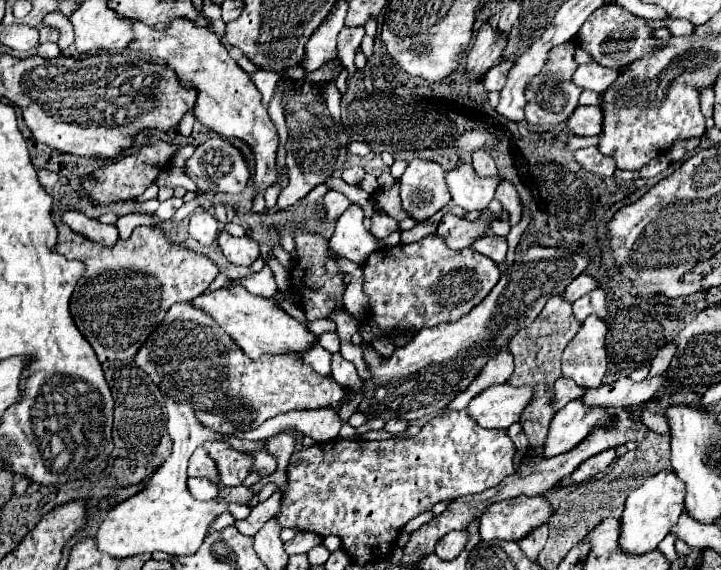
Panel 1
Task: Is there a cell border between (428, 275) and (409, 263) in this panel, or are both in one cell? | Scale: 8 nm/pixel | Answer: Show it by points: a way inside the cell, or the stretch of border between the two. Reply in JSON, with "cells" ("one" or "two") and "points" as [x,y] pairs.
{"cells":"one","points":[[426,279],[418,279],[422,269]]}

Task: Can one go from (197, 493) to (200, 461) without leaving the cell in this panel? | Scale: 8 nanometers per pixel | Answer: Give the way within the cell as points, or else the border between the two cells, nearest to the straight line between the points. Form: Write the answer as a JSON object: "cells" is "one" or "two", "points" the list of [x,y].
{"cells":"two","points":[[189,478],[206,478],[208,479],[208,481],[211,481],[212,483],[215,483],[219,486]]}

